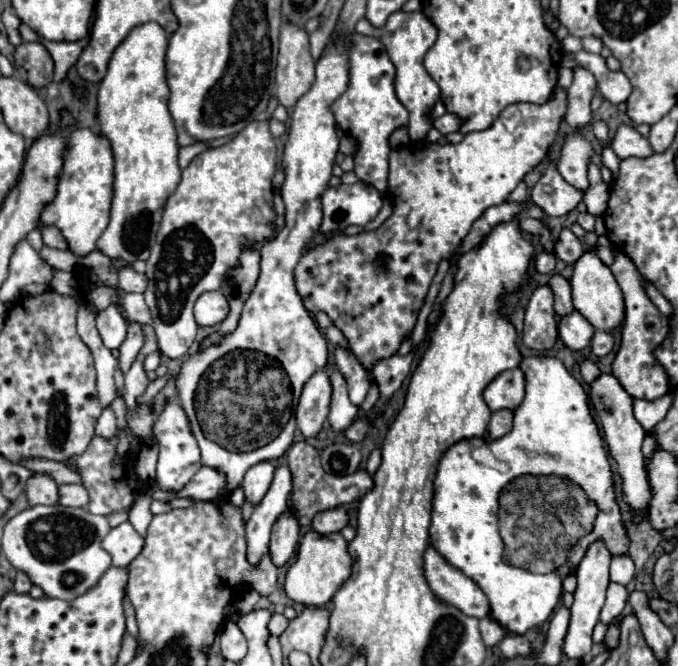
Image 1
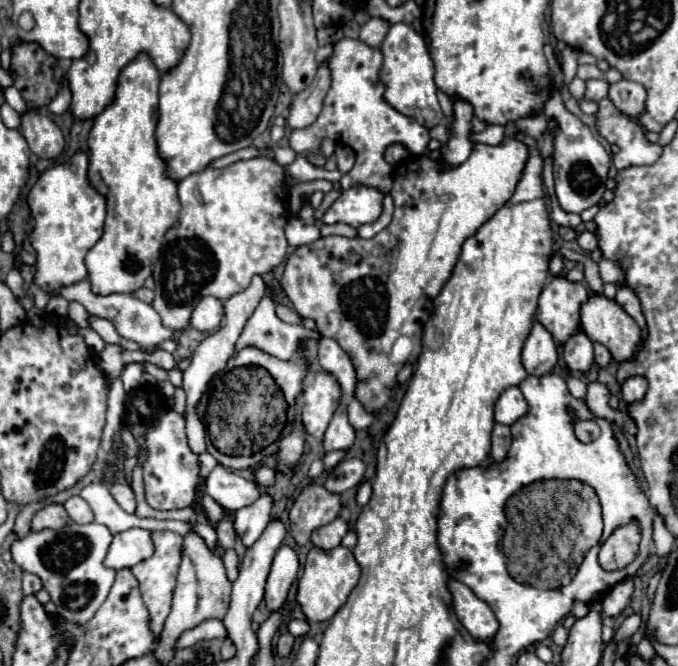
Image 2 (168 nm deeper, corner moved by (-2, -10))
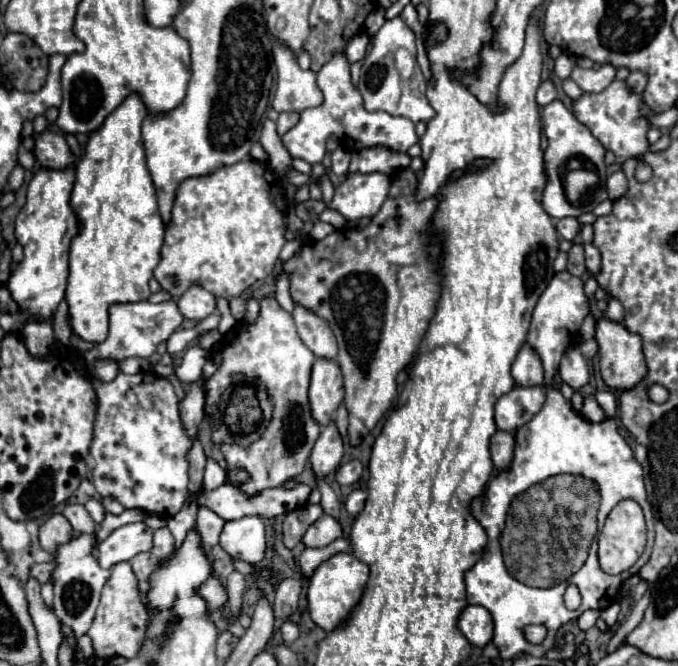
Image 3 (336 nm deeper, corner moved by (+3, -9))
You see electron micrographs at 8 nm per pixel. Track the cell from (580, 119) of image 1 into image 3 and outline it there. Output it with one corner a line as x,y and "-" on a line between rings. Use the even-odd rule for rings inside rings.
603,64
599,70
585,70
575,66
571,72
571,78
579,84
583,92
601,92
615,80
617,68
611,64

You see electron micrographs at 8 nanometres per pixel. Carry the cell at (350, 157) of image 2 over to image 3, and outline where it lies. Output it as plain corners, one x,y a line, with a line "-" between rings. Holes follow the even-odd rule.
337,148
331,158
331,170
335,176
343,178
349,172
349,152
345,148

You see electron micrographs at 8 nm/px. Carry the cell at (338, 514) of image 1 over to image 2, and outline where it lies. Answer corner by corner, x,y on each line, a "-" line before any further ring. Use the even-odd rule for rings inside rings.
338,517
338,519
334,519
332,523
316,529
316,531
312,533
312,543
314,543
316,547
320,547
320,549
334,549
334,547
340,545
340,541
342,541
342,537
346,535
346,531
348,531
346,521

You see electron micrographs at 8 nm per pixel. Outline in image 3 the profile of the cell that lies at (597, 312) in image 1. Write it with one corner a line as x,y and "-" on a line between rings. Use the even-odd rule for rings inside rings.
601,318
597,322
597,336
595,338
599,344
601,378
611,390
619,390
619,392
631,390
633,386
637,386
637,382
641,382
641,378
645,378
647,364
645,364
645,356
641,352
641,338
637,334
631,334
623,324

